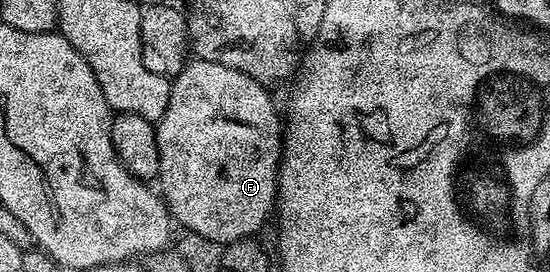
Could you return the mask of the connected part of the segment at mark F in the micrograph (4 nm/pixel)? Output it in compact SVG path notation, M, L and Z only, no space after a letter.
M193 58L185 62L184 68L171 80L172 88L168 97L168 104L160 118L155 120L156 145L158 147L158 186L168 214L177 224L181 223L184 231L193 231L206 237L211 243L227 245L240 240L251 240L264 227L268 214L273 214L276 206L276 173L279 170L280 152L282 150L282 115L276 112L272 99L268 96L269 88L265 84L254 81L246 73L238 69L230 69L226 65L218 65L214 61Z

